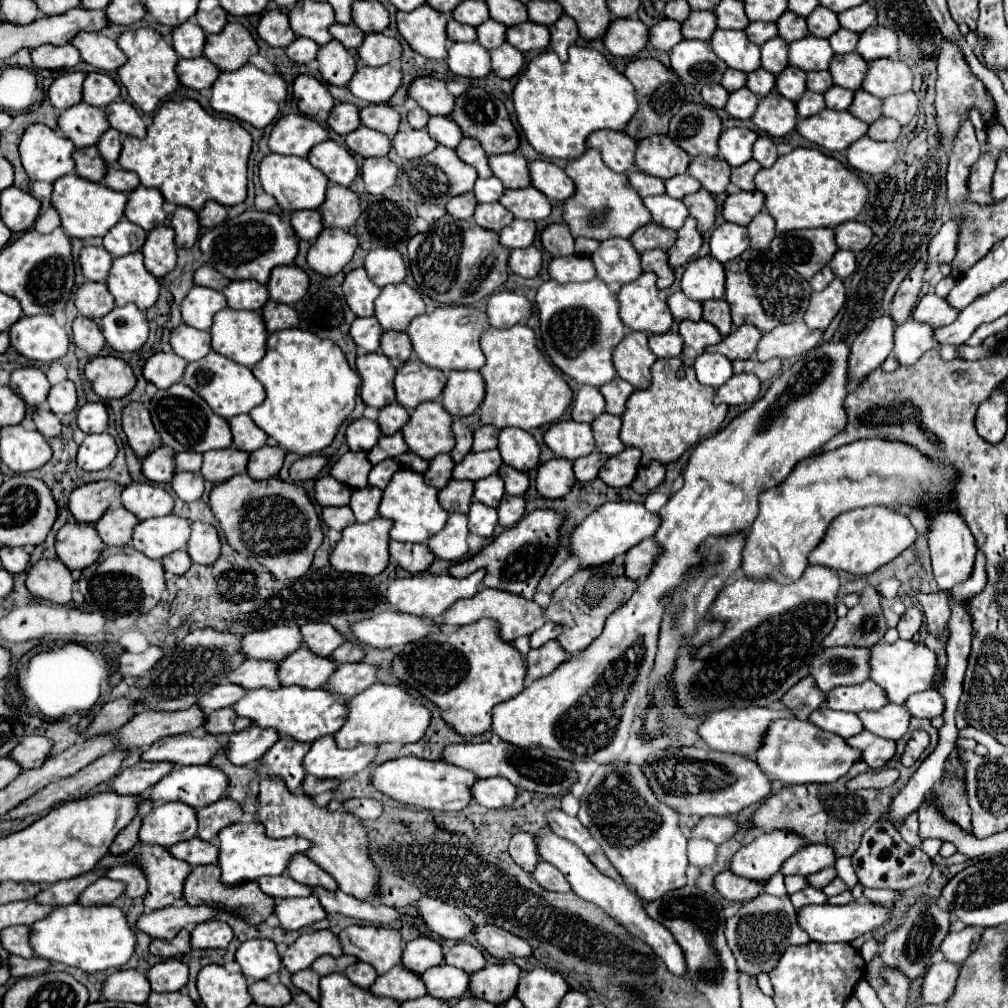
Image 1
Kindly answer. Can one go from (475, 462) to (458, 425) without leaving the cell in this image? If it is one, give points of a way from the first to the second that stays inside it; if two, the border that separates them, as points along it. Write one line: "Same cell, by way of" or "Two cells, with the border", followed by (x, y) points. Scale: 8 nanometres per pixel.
Two cells, with the border (455, 464), (460, 463), (460, 461), (471, 450)

